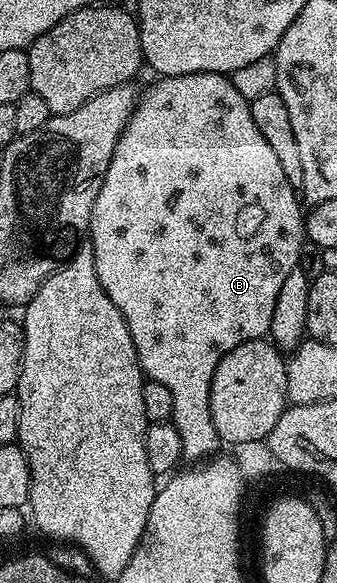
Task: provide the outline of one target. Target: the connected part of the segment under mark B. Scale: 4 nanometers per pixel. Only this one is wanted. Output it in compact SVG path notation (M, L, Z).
M194 73L159 77L156 82L156 85L148 87L144 97L142 94L138 98L135 110L127 120L127 126L121 131L117 145L113 147L113 159L105 171L101 191L97 191L97 199L93 203L89 244L95 256L97 279L109 299L113 299L129 327L129 335L133 339L133 347L137 351L144 378L165 383L165 387L169 387L169 392L173 395L173 415L170 422L181 435L184 458L188 462L199 463L216 456L221 448L217 427L213 427L213 411L209 407L209 395L217 363L221 363L223 356L233 351L233 347L237 347L242 341L258 341L270 334L273 303L277 303L281 283L285 283L289 271L300 268L301 265L299 256L303 253L303 245L305 246L305 209L302 209L304 206L296 186L291 185L289 179L285 179L285 171L277 160L277 154L262 137L261 131L257 131L257 123L253 123L251 103L245 99L245 95L241 95L241 91L237 91L237 87L233 87L230 76L222 73Z

